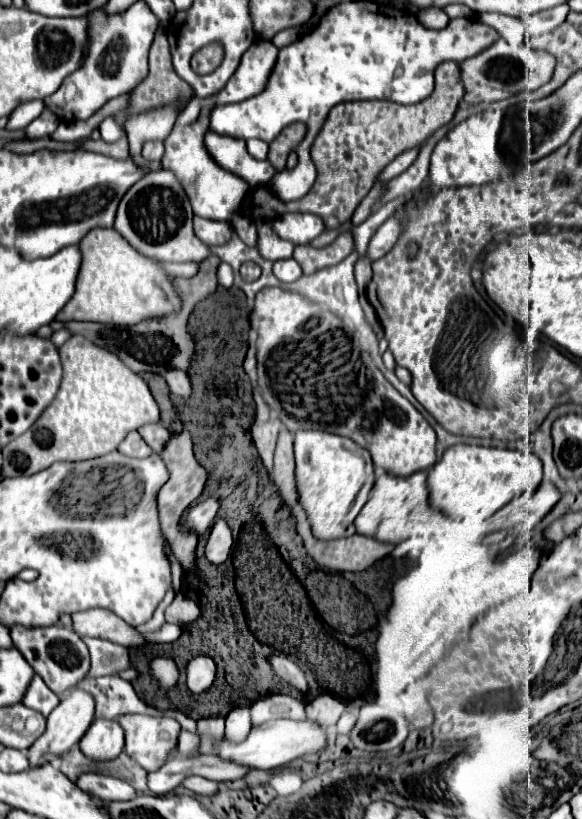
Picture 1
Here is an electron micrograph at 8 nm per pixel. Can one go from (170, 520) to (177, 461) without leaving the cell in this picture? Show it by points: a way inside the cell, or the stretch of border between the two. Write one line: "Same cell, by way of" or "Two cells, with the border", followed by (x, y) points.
Same cell, by way of (177, 491)

